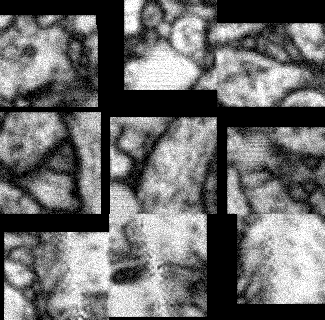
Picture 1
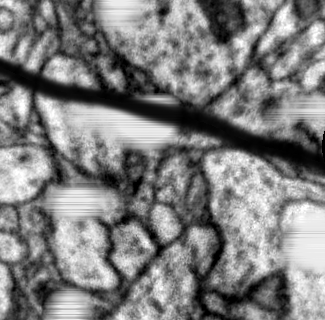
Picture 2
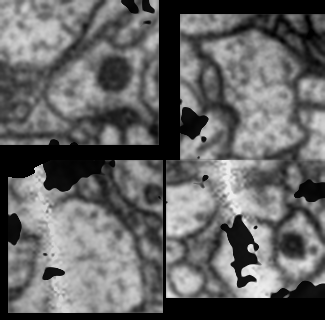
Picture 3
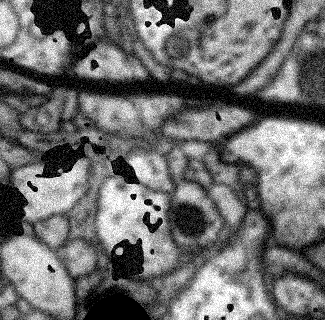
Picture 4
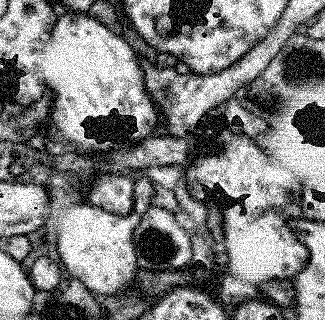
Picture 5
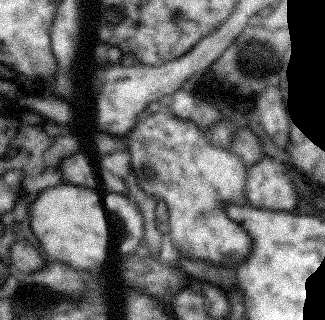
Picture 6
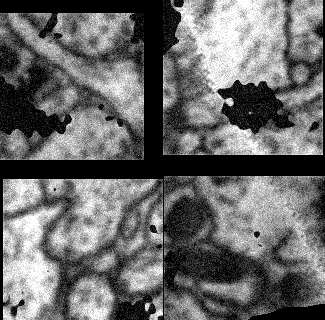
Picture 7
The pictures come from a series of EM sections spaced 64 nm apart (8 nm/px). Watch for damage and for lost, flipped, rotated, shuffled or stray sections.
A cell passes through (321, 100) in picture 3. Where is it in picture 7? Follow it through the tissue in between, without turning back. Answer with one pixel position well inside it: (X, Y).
(21, 190)

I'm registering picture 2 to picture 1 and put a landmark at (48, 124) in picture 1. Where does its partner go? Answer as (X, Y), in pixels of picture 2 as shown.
(268, 257)

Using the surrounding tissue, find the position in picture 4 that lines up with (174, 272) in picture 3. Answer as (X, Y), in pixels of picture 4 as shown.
(65, 252)

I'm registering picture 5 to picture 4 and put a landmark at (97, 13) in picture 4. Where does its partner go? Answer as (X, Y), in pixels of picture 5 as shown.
(88, 0)

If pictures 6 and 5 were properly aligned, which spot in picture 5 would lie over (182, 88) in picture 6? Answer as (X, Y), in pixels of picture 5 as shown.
(236, 97)

